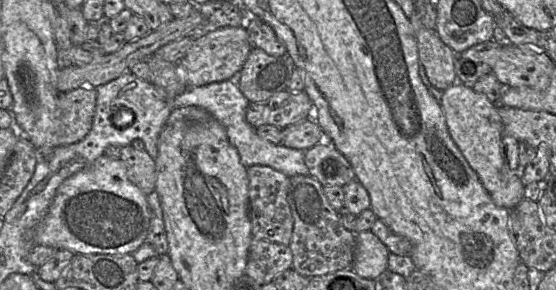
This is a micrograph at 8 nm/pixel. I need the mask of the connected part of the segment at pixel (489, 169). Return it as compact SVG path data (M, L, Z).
M465 84L451 85L445 89L440 104L452 140L477 174L493 202L497 206L513 209L524 199L525 186L520 173L509 169L501 156L502 122L497 111L498 105Z

